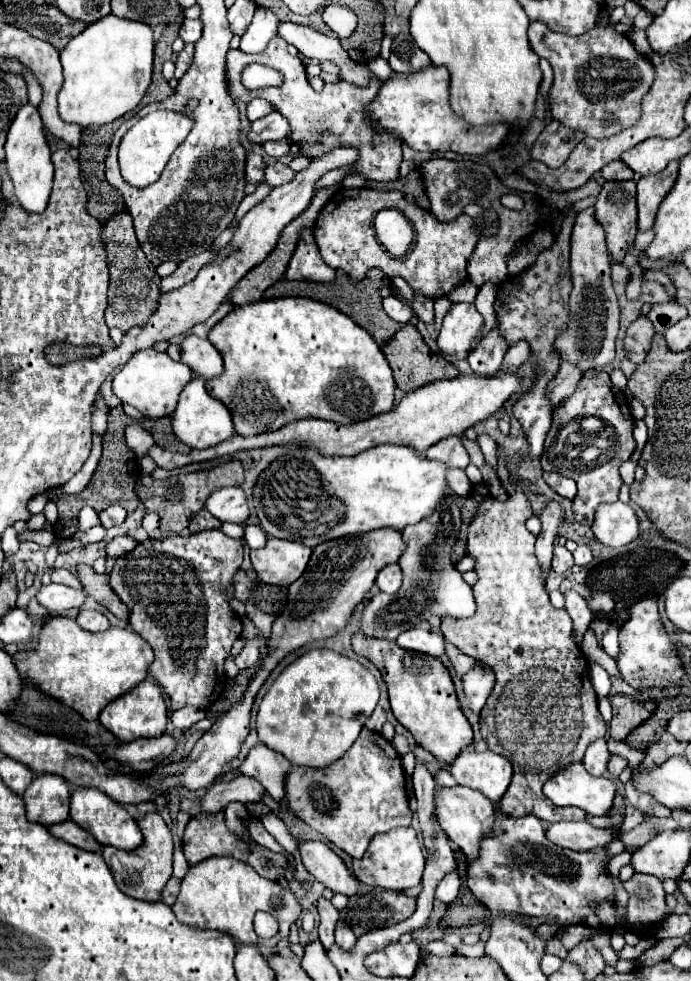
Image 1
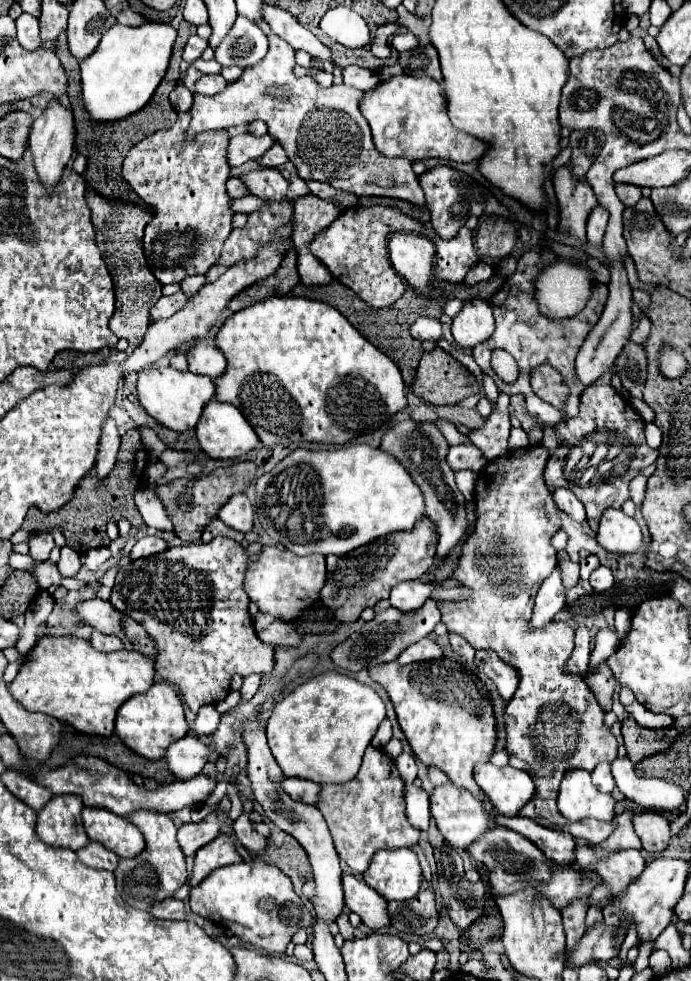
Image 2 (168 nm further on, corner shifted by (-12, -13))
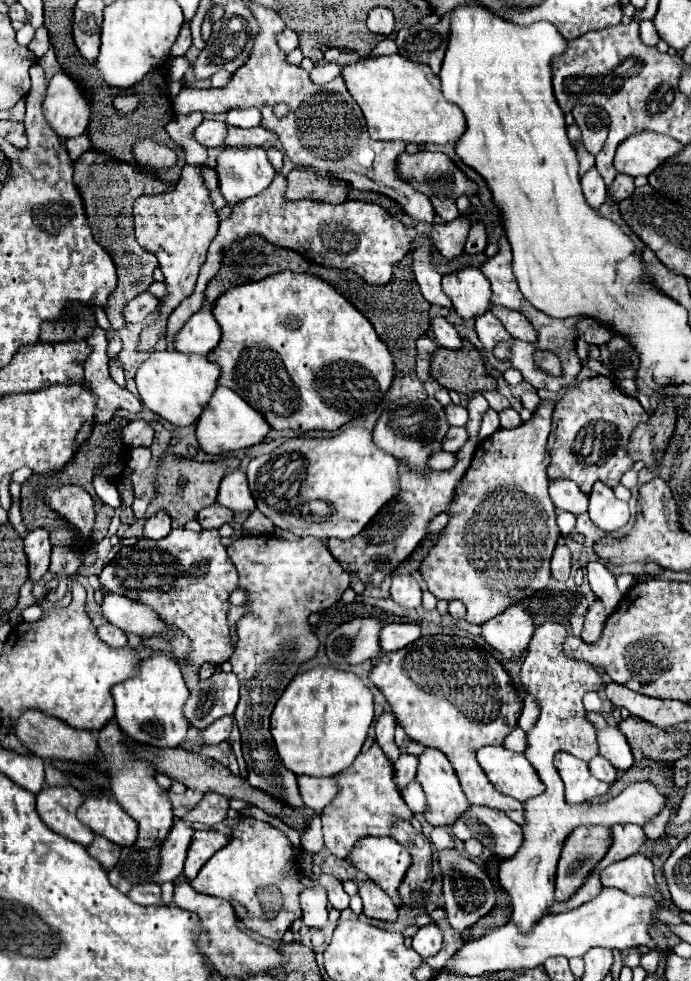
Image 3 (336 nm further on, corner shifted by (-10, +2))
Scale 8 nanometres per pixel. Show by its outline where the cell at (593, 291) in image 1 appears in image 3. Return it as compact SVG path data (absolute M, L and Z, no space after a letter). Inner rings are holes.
M590 168L584 176L582 176L582 190L586 196L586 202L598 210L604 202L606 202L606 184L602 180L602 176L598 174L596 168Z

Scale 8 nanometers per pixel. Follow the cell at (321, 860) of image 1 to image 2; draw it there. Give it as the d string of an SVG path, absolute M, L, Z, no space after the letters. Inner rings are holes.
M344 873L342 889L346 907L358 913L364 925L368 925L370 929L380 929L388 925L386 899L380 897L372 887L368 887L364 881L358 881L354 875Z

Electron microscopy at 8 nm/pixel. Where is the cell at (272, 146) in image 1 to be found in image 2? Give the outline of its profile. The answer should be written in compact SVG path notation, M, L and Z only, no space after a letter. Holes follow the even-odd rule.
M276 143L276 145L264 155L264 159L258 159L258 163L262 163L264 167L280 167L280 165L288 163L288 157L286 157L286 151L280 147L280 143Z

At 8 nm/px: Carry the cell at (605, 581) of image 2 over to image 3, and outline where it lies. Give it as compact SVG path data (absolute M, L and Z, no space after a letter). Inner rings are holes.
M590 562L586 566L586 574L588 574L588 582L592 592L604 602L606 612L614 612L614 608L618 606L622 592L616 586L616 576L610 574L610 570L602 564L602 562Z

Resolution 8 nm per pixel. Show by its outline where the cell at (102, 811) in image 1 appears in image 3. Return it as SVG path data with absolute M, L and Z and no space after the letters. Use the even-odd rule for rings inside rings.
M86 796L84 804L78 808L78 820L94 834L104 836L120 848L132 846L138 836L136 822L120 808L114 798Z

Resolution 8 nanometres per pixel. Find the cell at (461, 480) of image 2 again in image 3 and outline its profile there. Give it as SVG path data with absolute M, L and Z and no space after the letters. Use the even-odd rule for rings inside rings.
M438 450L434 452L430 458L428 458L428 466L432 470L448 470L456 464L456 456L450 454L450 452L444 452L444 450Z

